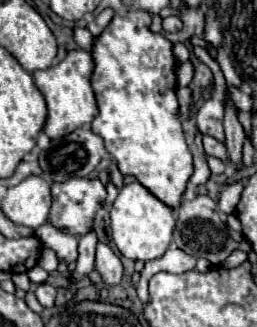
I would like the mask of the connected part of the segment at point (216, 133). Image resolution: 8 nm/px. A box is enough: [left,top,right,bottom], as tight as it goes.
[195,47,227,143]

